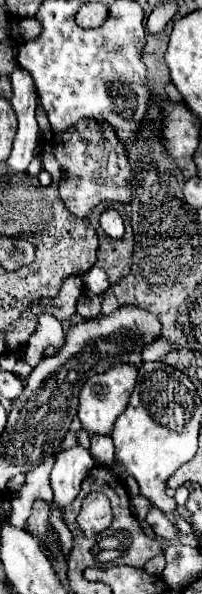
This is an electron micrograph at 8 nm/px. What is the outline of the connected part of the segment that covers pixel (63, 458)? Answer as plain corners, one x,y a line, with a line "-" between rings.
73,446
61,450
55,456
55,464
51,470
51,488
53,488
53,502
57,506
69,506
81,490
81,482
93,468
93,458
87,448

